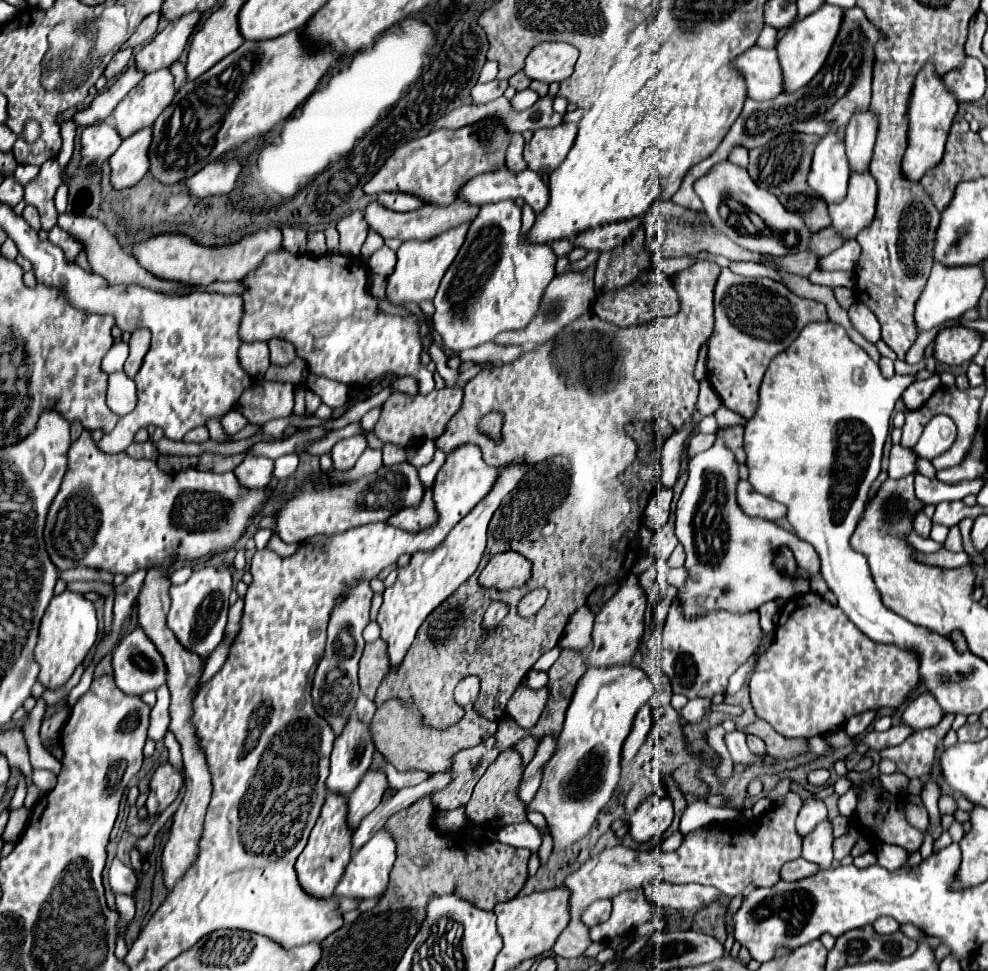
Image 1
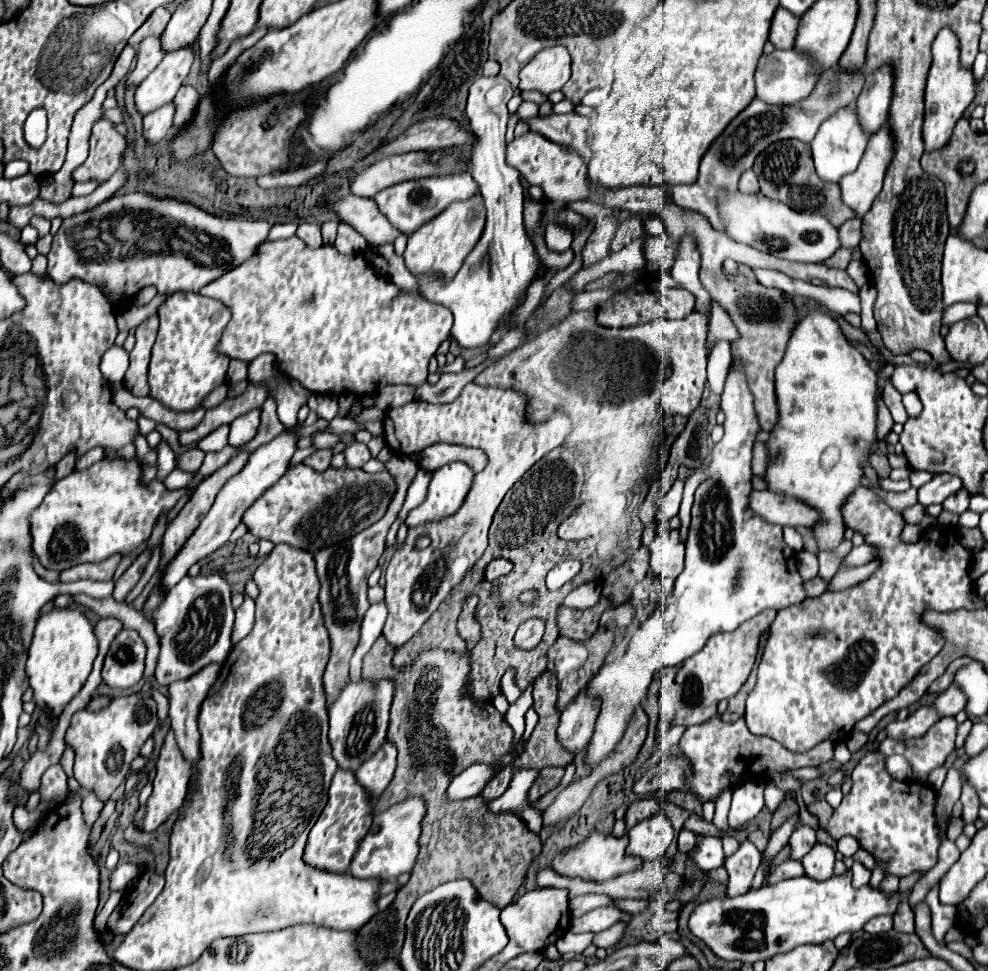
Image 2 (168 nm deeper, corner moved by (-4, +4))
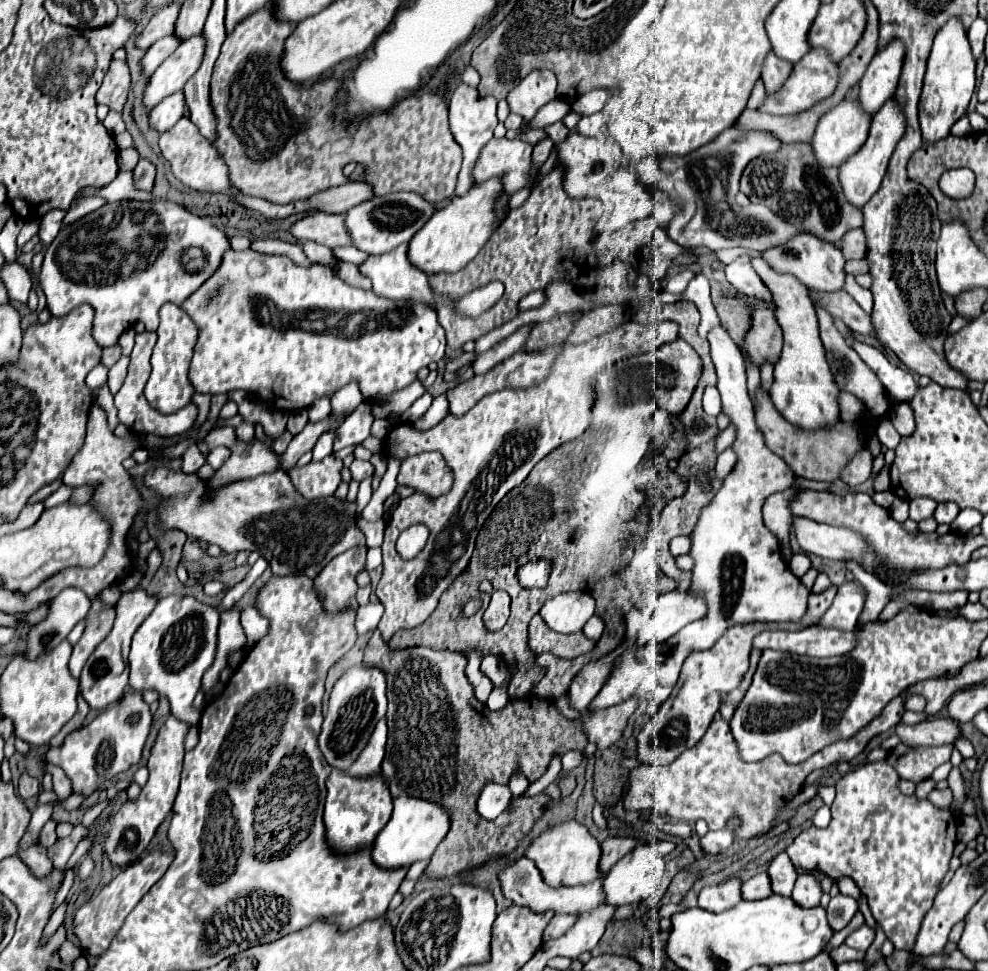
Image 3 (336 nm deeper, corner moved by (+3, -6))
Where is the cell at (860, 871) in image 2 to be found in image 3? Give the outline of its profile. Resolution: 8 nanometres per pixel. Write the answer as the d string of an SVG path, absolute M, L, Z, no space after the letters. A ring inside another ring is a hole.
M843 894L831 898L831 902L827 906L827 918L829 918L831 926L835 926L835 932L845 928L855 912L857 912L857 900L843 896Z

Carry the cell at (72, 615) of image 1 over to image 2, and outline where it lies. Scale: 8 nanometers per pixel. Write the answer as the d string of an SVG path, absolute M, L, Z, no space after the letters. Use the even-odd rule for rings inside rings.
M54 608L36 622L34 638L28 648L26 660L26 678L34 690L34 704L58 718L66 704L80 692L84 686L92 662L98 652L98 640L88 618L80 610L62 610Z

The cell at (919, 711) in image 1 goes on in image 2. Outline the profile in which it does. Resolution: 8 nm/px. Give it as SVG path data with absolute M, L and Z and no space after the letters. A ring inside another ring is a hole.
M950 684L946 692L936 696L934 708L938 708L942 716L956 716L960 710L966 708L966 694L956 684Z

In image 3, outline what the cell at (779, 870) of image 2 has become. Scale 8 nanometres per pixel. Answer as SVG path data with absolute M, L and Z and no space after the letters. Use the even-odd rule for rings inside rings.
M763 872L763 874L757 874L751 880L743 882L741 894L743 894L745 900L761 900L761 898L767 898L771 894L769 876Z

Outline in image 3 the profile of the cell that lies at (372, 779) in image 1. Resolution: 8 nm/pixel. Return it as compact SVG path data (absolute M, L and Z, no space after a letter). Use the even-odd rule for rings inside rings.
M379 720L375 726L375 732L361 752L361 756L355 760L355 764L347 770L353 778L371 778L381 774L381 762L385 756L385 740L387 740L387 724L385 720Z

